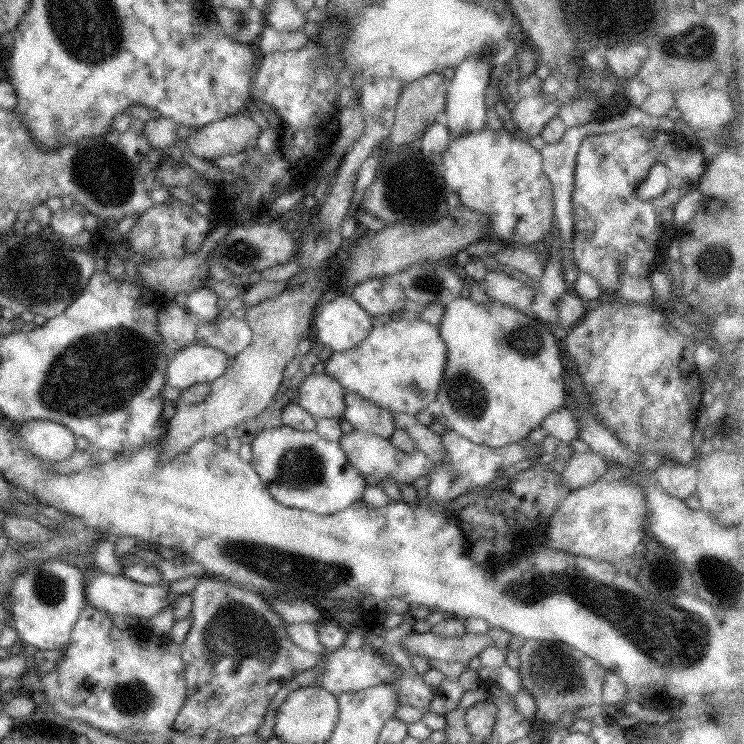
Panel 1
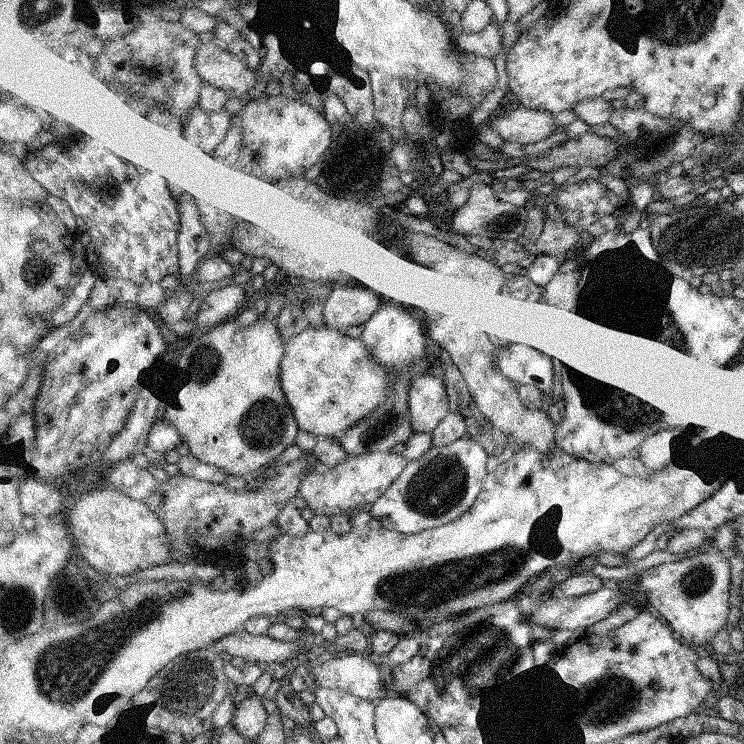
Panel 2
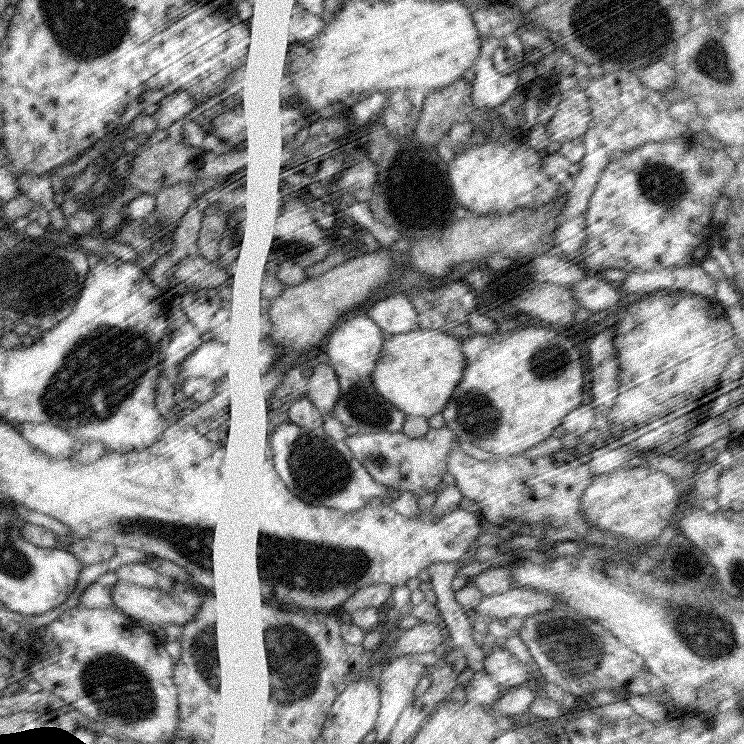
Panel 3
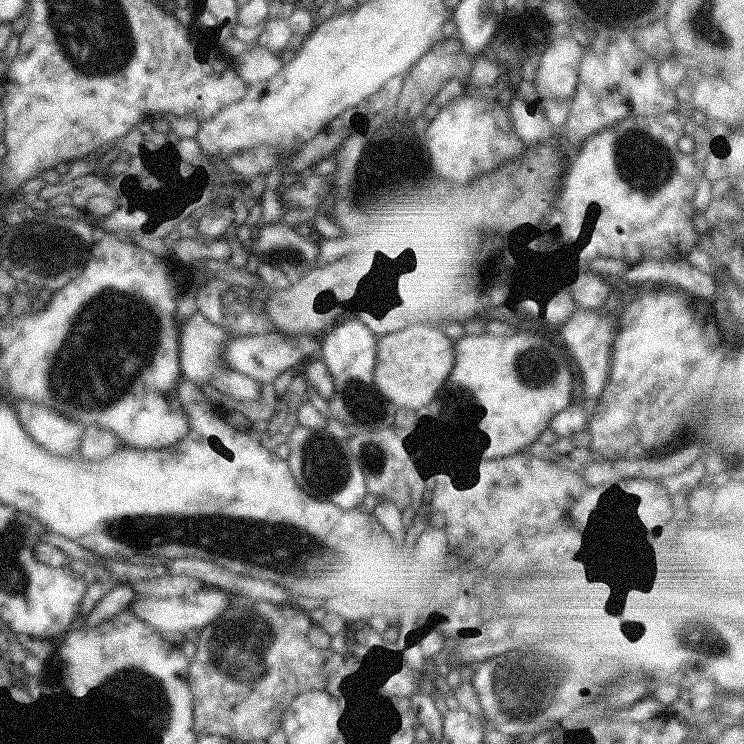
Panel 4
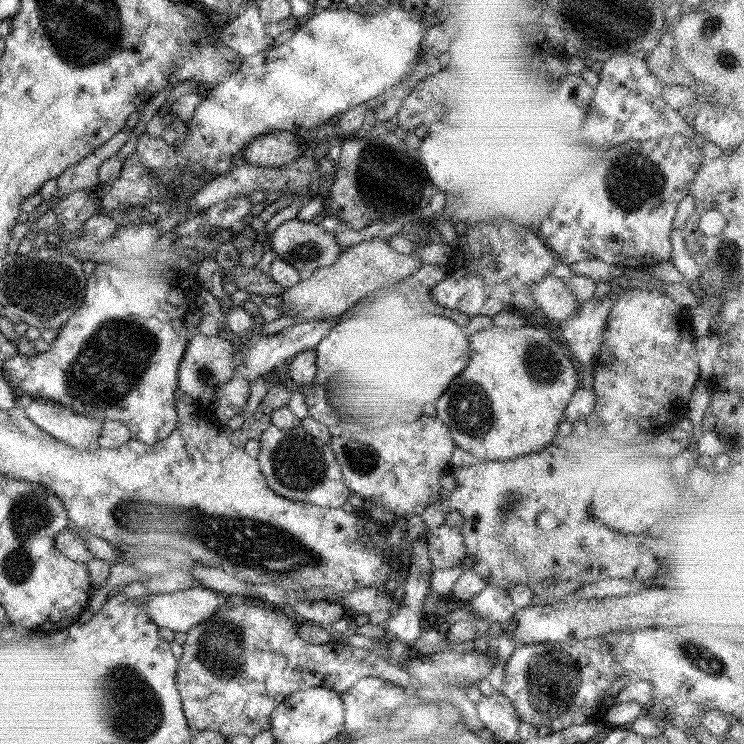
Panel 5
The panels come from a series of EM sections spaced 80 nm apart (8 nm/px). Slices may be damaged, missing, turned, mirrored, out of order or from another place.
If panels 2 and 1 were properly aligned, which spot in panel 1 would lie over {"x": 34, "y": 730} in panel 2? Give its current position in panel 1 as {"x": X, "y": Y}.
{"x": 714, "y": 697}

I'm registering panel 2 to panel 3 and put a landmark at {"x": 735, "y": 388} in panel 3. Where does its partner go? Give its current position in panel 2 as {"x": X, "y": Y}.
{"x": 22, "y": 395}

